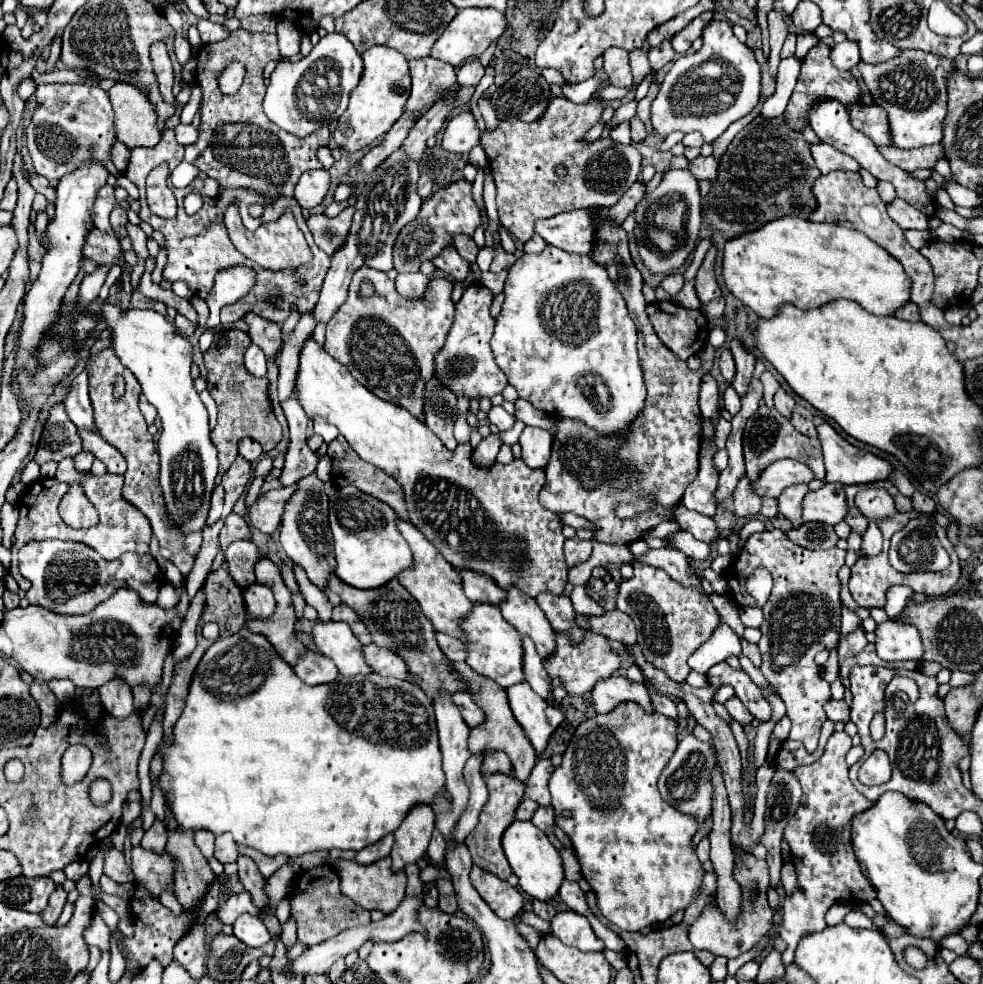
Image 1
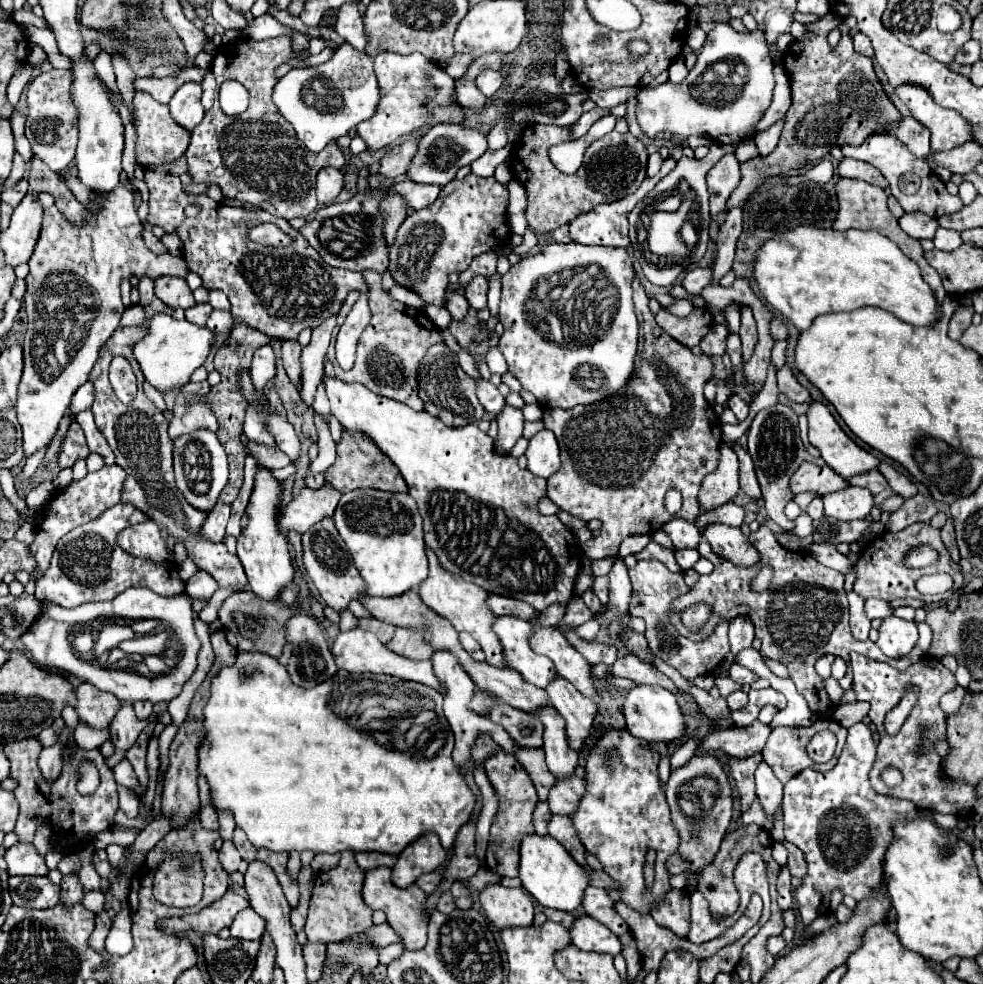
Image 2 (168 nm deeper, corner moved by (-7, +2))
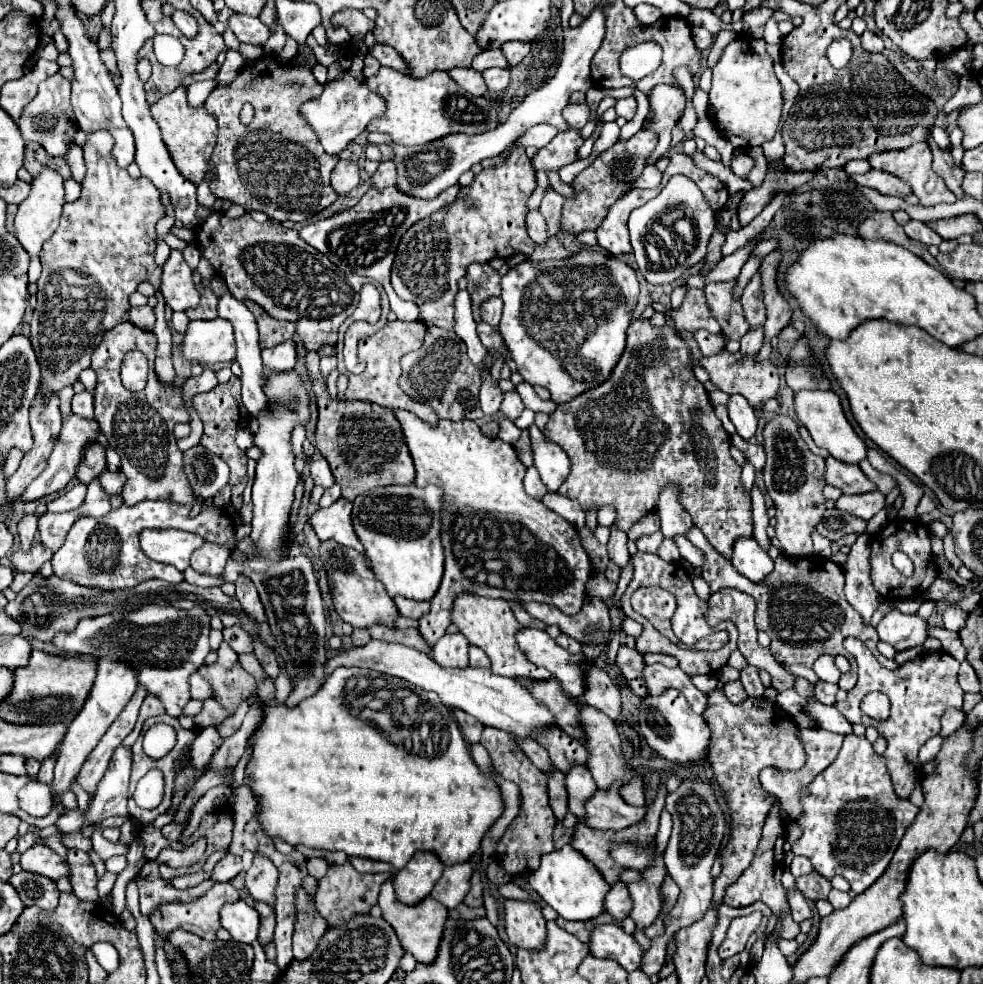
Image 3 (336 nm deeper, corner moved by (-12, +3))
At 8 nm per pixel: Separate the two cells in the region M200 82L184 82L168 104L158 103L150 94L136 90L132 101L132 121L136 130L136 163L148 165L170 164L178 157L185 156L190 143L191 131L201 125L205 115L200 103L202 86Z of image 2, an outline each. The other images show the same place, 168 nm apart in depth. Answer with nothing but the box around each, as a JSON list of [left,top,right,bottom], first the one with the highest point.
[[168,82,205,132],[132,90,191,165]]

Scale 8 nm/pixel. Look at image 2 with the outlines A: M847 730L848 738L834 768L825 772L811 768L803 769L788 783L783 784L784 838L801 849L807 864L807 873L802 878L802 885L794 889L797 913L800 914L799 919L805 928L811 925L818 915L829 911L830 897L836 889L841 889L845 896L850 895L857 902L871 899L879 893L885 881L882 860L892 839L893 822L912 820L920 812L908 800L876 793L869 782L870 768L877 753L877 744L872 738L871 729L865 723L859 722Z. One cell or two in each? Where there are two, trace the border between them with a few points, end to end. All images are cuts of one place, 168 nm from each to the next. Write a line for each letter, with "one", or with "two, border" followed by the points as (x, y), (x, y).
A: one

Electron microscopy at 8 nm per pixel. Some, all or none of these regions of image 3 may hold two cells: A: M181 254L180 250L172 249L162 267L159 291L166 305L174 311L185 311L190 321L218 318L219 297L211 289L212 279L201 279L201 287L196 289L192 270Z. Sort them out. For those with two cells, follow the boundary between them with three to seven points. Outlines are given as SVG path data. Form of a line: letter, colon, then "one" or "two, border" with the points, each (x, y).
A: two, border (199, 290), (199, 301), (194, 307), (189, 307), (185, 311)

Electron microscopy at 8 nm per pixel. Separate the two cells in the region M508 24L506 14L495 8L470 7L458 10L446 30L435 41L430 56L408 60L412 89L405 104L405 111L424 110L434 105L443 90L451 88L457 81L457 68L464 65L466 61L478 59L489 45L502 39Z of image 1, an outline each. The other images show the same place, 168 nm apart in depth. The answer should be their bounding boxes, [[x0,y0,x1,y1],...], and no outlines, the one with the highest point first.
[[430,7,508,69],[405,57,457,111]]

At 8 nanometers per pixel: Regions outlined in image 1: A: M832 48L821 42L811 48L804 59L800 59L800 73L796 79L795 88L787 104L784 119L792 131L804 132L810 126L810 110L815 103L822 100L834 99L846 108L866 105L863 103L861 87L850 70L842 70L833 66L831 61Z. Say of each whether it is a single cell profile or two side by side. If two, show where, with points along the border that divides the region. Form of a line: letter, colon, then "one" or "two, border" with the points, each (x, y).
A: one

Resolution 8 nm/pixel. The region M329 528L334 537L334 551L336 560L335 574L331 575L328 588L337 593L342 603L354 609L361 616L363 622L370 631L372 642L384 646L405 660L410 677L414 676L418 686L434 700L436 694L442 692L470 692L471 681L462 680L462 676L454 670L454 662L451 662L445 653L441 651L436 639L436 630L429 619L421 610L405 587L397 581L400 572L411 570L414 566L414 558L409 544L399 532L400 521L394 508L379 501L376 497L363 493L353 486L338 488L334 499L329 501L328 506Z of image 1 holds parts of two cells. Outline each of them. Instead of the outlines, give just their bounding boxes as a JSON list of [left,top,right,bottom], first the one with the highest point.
[[328,486,414,590],[328,574,471,700]]

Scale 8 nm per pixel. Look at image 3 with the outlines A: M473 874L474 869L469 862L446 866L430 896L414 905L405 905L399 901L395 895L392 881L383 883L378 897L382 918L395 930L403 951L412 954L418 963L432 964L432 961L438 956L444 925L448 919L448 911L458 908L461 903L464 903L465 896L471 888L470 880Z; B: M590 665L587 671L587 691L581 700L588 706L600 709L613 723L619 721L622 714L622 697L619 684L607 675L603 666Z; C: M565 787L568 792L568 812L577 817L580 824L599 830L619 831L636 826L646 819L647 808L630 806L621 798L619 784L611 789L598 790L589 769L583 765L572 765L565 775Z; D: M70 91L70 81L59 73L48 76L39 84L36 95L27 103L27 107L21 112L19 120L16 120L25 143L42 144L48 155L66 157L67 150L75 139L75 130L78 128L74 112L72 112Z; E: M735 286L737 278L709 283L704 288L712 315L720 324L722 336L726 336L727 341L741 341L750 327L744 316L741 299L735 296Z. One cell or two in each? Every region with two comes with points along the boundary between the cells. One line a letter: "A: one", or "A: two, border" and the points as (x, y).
A: two, border (430, 894), (439, 901), (448, 910)
B: one
C: two, border (597, 789), (583, 805), (585, 823)
D: one
E: one

